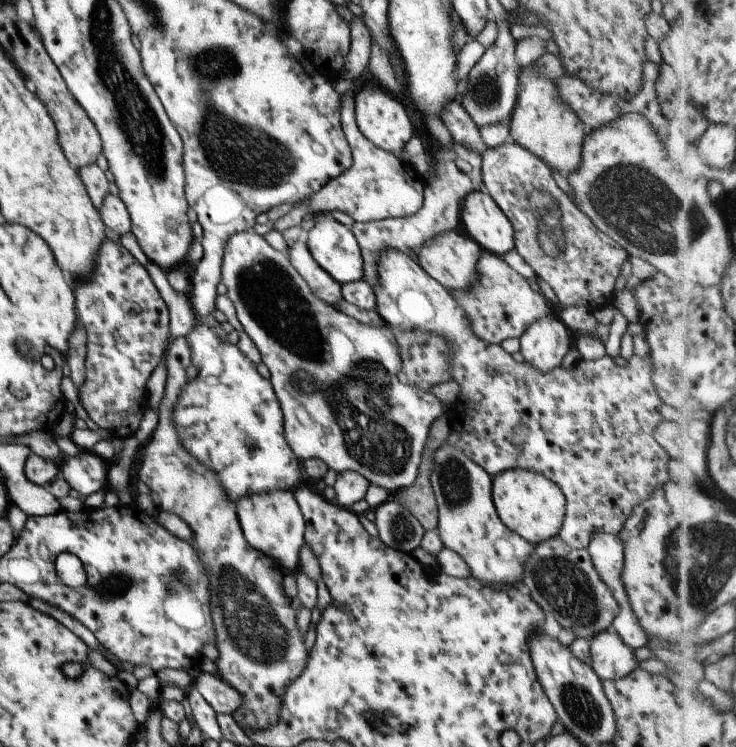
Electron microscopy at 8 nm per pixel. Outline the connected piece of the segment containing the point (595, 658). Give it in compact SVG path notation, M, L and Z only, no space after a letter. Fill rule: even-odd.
M604 631L592 637L589 643L591 666L602 681L622 678L639 666L635 650L631 649L618 633Z

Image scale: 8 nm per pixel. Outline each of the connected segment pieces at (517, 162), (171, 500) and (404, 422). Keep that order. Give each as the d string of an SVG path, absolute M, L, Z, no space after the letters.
M509 139L503 145L496 148L488 147L487 151L483 152L481 169L485 192L490 194L512 223L515 249L532 267L536 276L548 282L558 296L556 310L581 306L594 312L599 308L613 306L614 284L629 254L610 236L598 230L575 202L558 187L551 176L552 168L533 152Z
M187 338L171 340L165 358L167 377L164 394L157 408L159 423L158 426L154 426L150 441L142 446L137 480L142 480L148 486L150 496L158 510L176 514L192 530L192 548L203 561L210 583L209 607L215 630L215 645L218 649L218 657L214 661L218 672L216 676L242 695L242 704L231 714L238 726L243 731L247 729L260 731L277 722L285 690L304 672L309 651L304 645L305 634L300 632L296 623L296 609L290 605L291 598L285 593L283 585L285 573L272 557L248 544L240 526L237 506L227 497L217 474L213 473L209 466L197 461L197 458L193 457L179 441L173 414L178 398L190 380L187 375L187 368L190 365L192 355Z
M244 231L229 237L225 246L223 263L221 266L221 282L226 286L226 296L232 300L236 309L236 316L246 334L254 341L261 354L261 359L268 367L270 372L269 381L271 382L274 394L278 399L283 412L284 434L286 442L294 451L294 454L303 462L309 458L320 458L330 470L342 473L345 470L356 471L364 475L371 484L377 484L390 492L394 496L400 489L407 489L418 478L421 462L423 461L423 451L432 430L432 426L437 418L444 416L452 404L442 403L430 391L420 391L399 379L399 370L402 362L399 355L399 348L395 336L390 328L384 324L380 326L367 325L358 322L355 318L340 312L336 306L332 306L318 298L308 286L308 283L298 274L292 266L290 259L283 252L274 250L270 243L257 233Z

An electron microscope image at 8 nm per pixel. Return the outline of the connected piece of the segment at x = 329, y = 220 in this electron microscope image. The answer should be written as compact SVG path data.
M328 212L314 215L314 218L317 220L316 225L303 238L317 264L341 285L364 278L364 259L354 233L348 230L346 225L336 221Z

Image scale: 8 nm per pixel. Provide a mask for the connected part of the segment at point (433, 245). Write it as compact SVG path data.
M448 231L419 246L416 254L419 265L446 290L465 291L471 289L477 279L477 262L482 254L482 248L475 240L462 237L458 232Z

